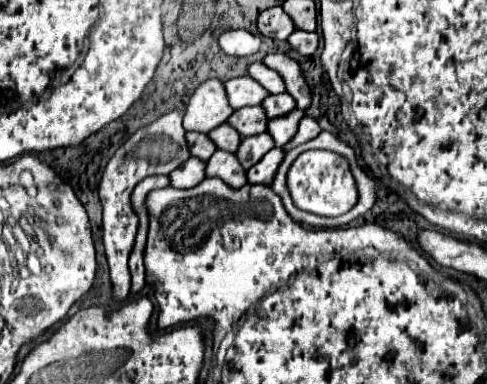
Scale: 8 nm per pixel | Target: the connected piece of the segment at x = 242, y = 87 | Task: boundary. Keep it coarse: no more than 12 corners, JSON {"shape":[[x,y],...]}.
{"shape":[[250,77],[224,81],[228,105],[242,109],[266,97]]}

